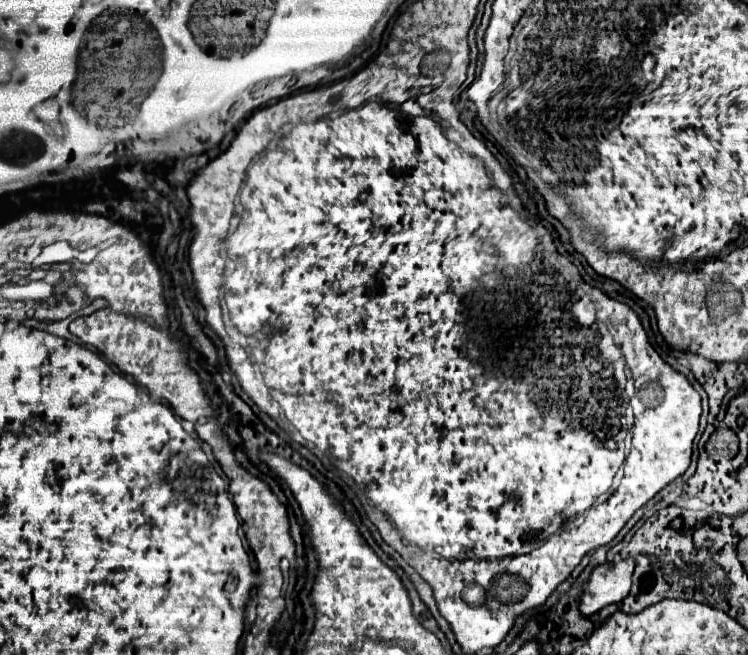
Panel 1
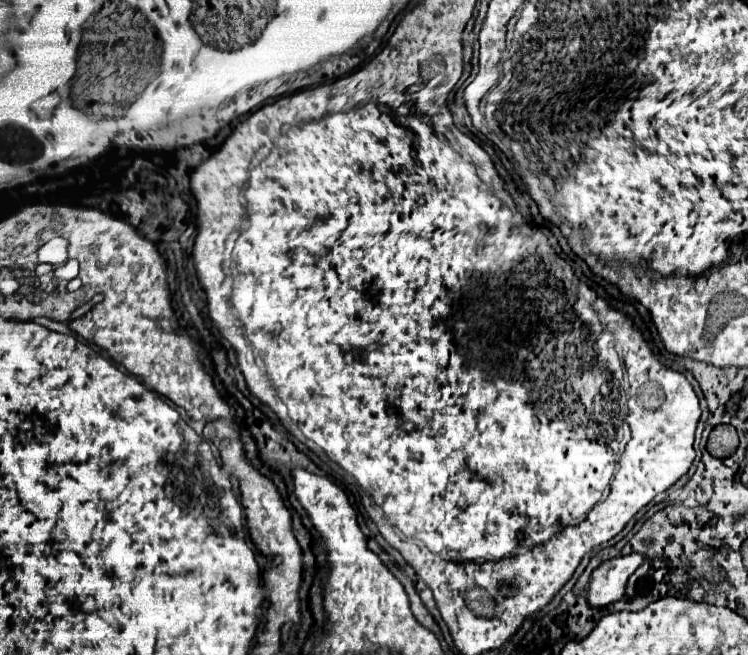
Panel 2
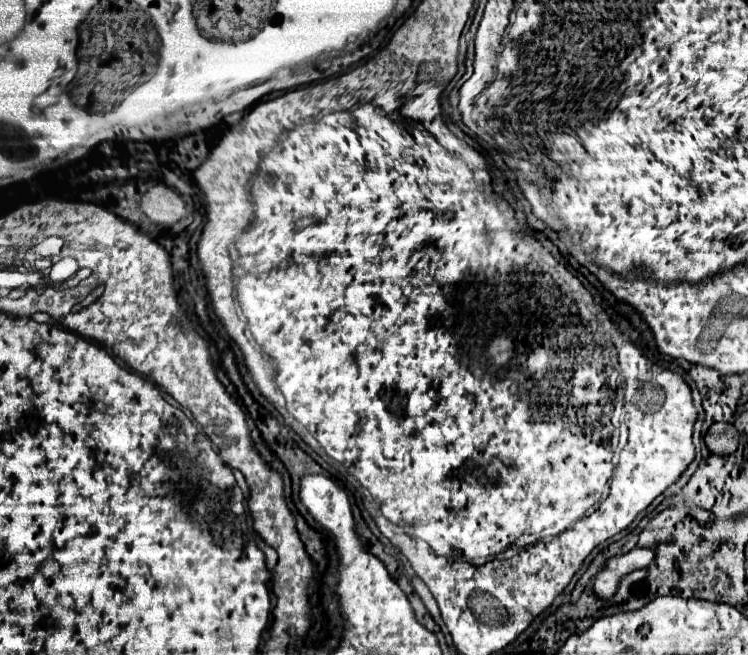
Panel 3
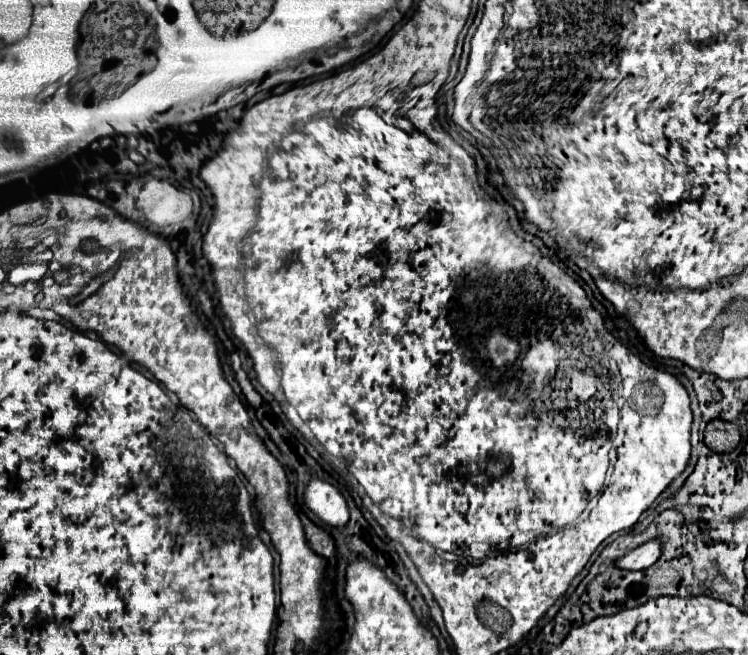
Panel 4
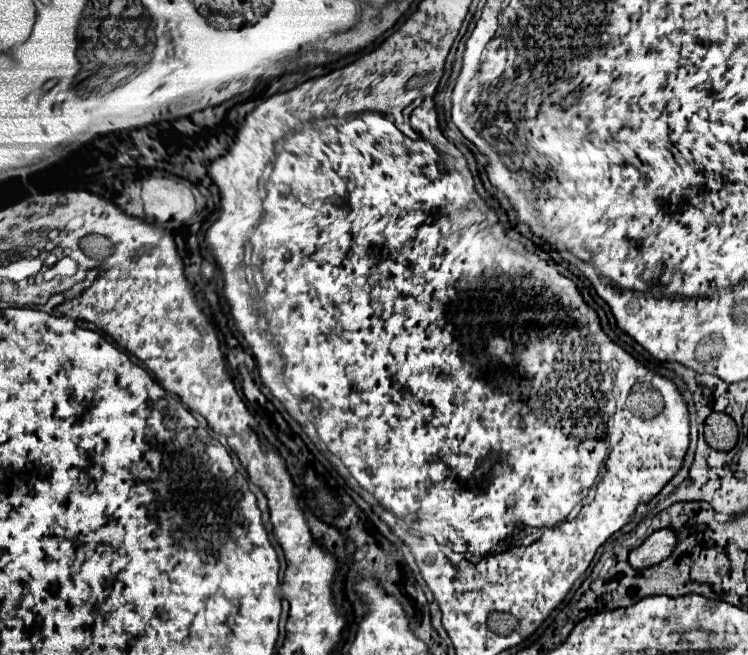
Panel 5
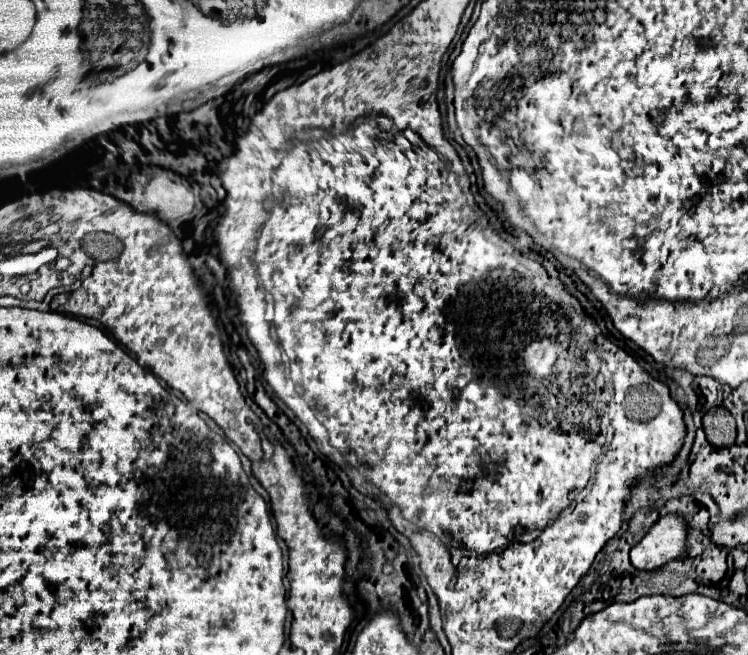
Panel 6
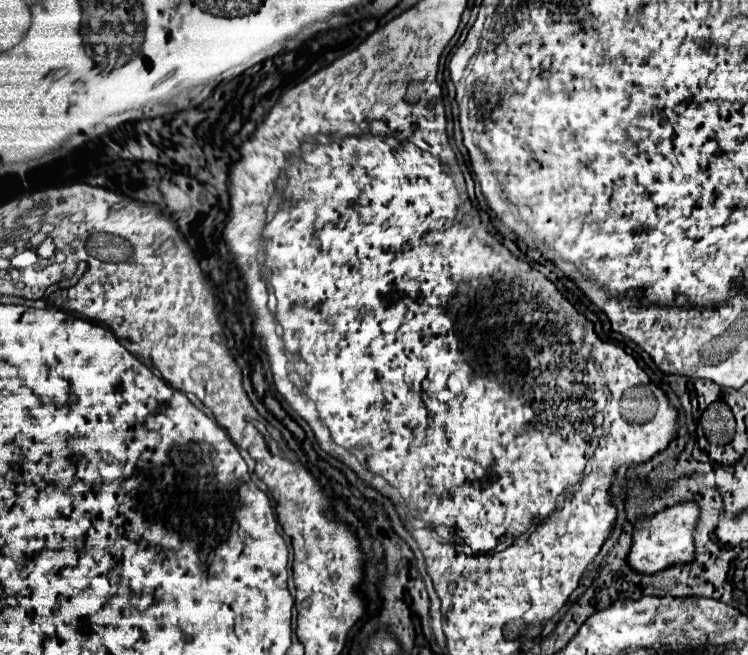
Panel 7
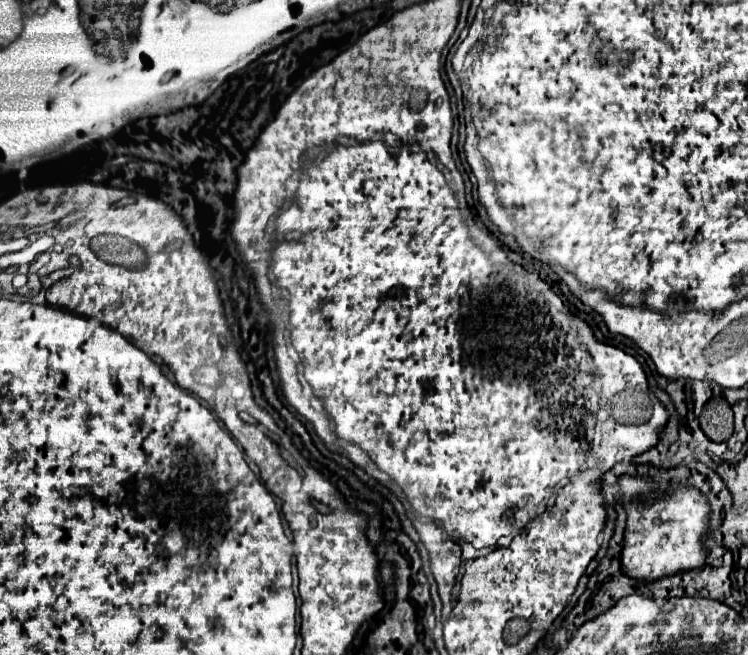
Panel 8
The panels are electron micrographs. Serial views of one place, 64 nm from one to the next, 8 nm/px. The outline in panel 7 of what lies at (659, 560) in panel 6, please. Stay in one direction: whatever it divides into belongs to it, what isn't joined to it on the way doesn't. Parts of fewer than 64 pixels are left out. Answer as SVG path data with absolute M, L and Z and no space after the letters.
M696 500L678 502L654 516L638 516L632 530L632 548L628 552L628 566L638 574L656 574L674 564L690 564L694 560L694 528L698 524Z

